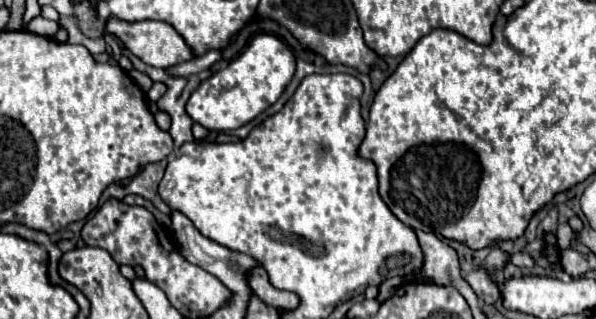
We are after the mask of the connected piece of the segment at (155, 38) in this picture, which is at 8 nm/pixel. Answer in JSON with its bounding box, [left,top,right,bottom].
[106,19,194,67]

